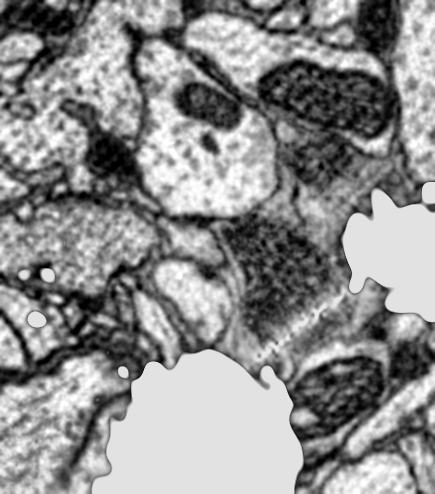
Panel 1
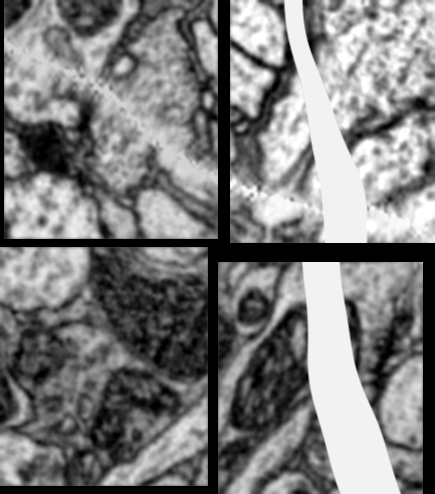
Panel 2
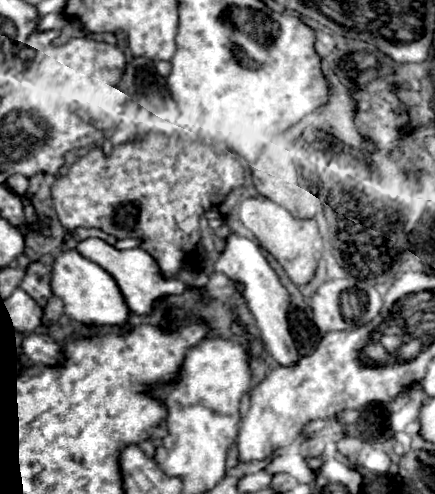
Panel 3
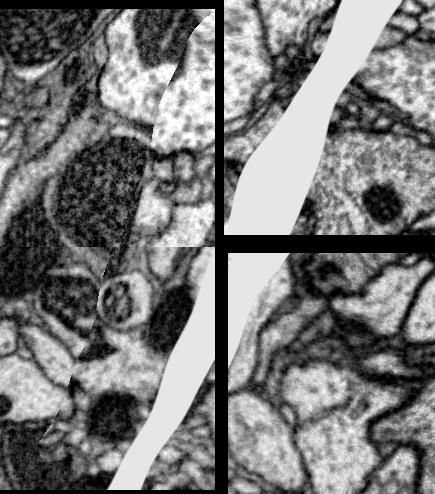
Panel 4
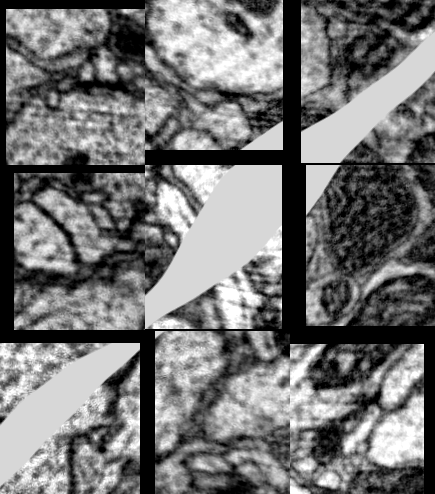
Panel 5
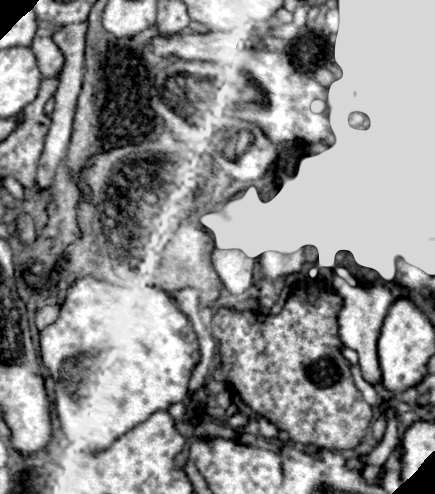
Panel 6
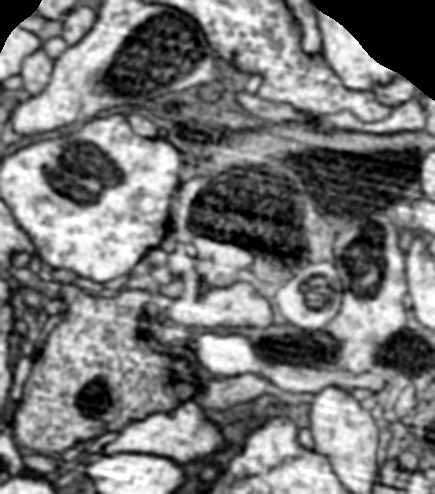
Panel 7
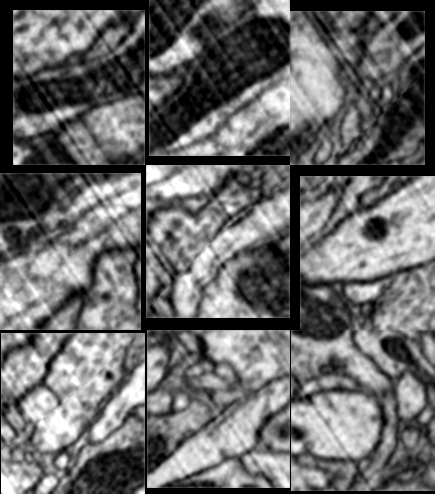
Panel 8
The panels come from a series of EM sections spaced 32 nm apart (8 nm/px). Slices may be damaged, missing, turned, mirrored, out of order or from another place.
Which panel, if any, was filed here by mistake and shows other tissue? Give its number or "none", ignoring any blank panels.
8

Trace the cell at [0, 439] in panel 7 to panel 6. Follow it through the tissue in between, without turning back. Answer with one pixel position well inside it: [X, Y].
[378, 456]

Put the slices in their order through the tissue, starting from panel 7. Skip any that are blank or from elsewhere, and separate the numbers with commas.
7, 4, 6, 3, 5, 1, 2

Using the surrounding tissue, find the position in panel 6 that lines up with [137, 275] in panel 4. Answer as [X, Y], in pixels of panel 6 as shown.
[235, 174]

